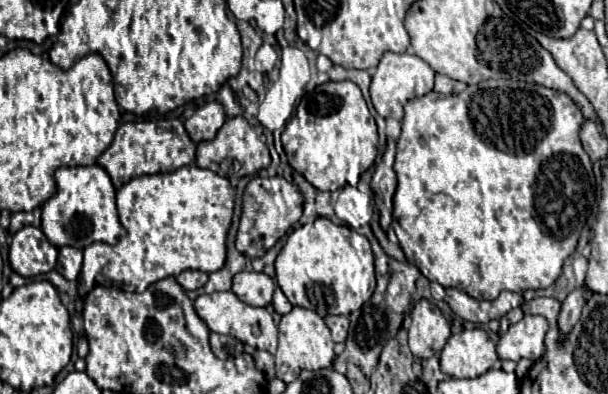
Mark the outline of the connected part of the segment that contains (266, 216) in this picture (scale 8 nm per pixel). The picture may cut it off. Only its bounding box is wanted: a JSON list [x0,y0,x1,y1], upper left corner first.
[235,176,303,258]

